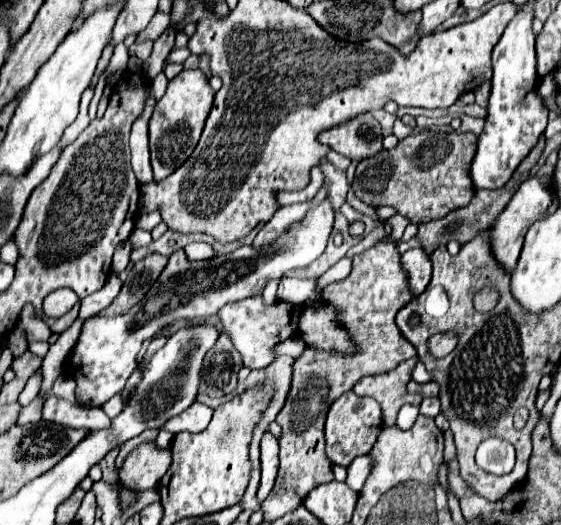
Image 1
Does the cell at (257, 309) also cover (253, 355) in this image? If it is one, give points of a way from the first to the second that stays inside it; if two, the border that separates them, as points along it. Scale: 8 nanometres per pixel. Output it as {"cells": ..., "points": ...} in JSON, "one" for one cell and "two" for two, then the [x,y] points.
{"cells":"one","points":[[248,332]]}

